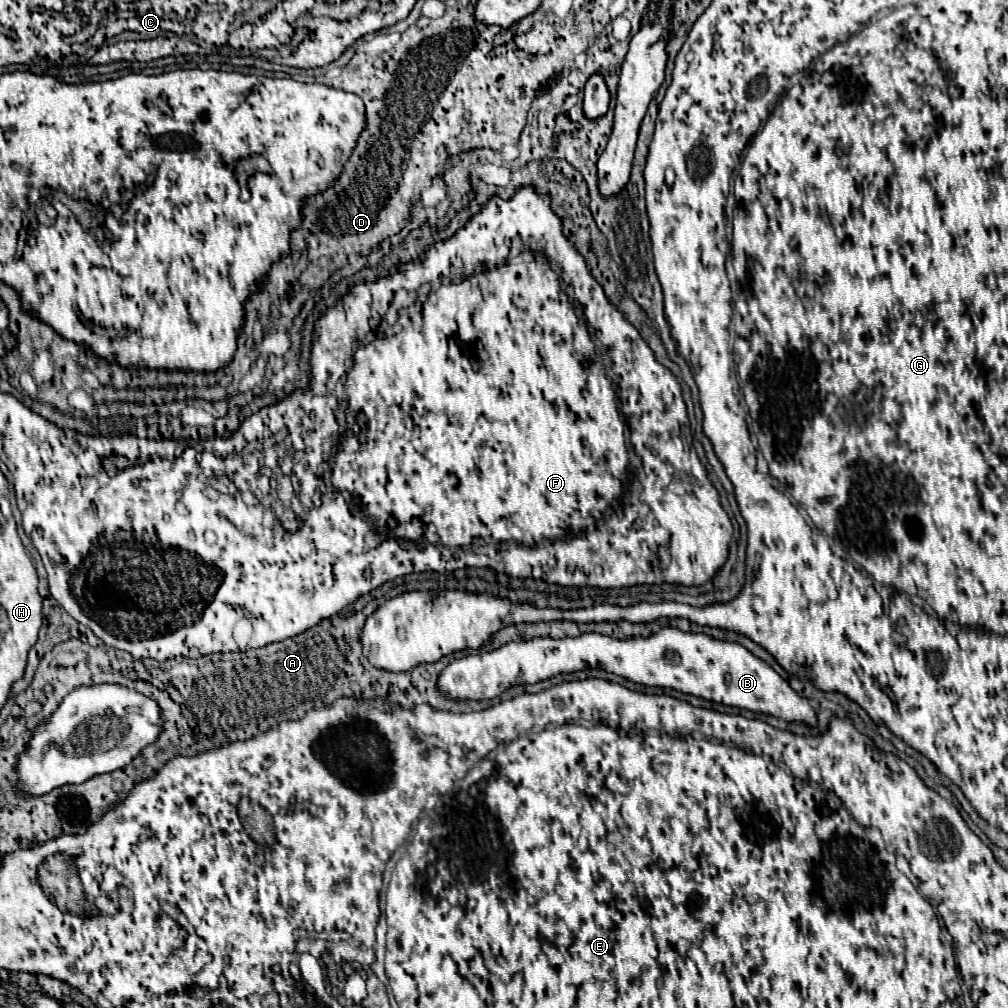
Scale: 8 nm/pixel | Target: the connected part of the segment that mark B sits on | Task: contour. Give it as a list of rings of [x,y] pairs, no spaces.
[[[664,627],[646,639],[632,637],[624,641],[600,633],[584,633],[574,639],[536,637],[530,641],[512,641],[496,651],[454,659],[442,669],[436,687],[446,695],[446,699],[482,701],[498,697],[516,683],[538,683],[558,673],[572,673],[588,667],[600,667],[648,687],[672,687],[708,701],[774,715],[808,727],[818,723],[810,701],[798,695],[766,661],[758,659],[738,643],[720,641],[702,633],[684,633],[676,627]]]

